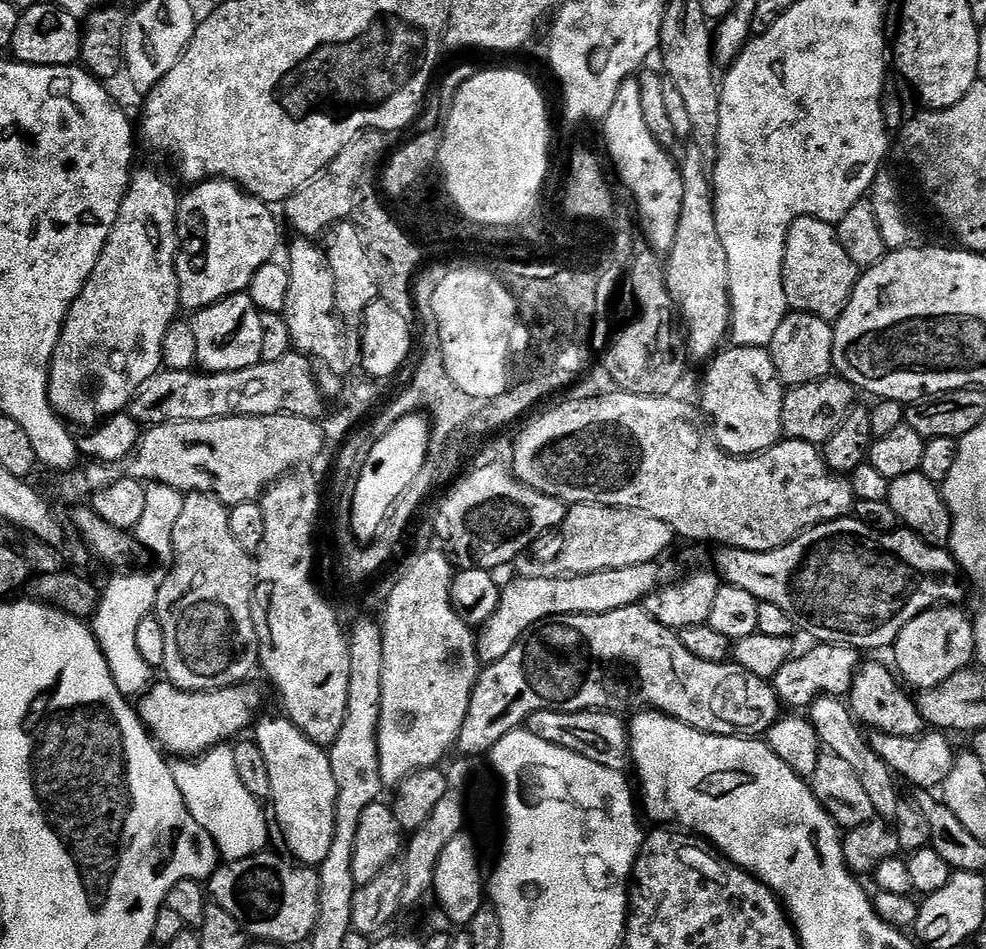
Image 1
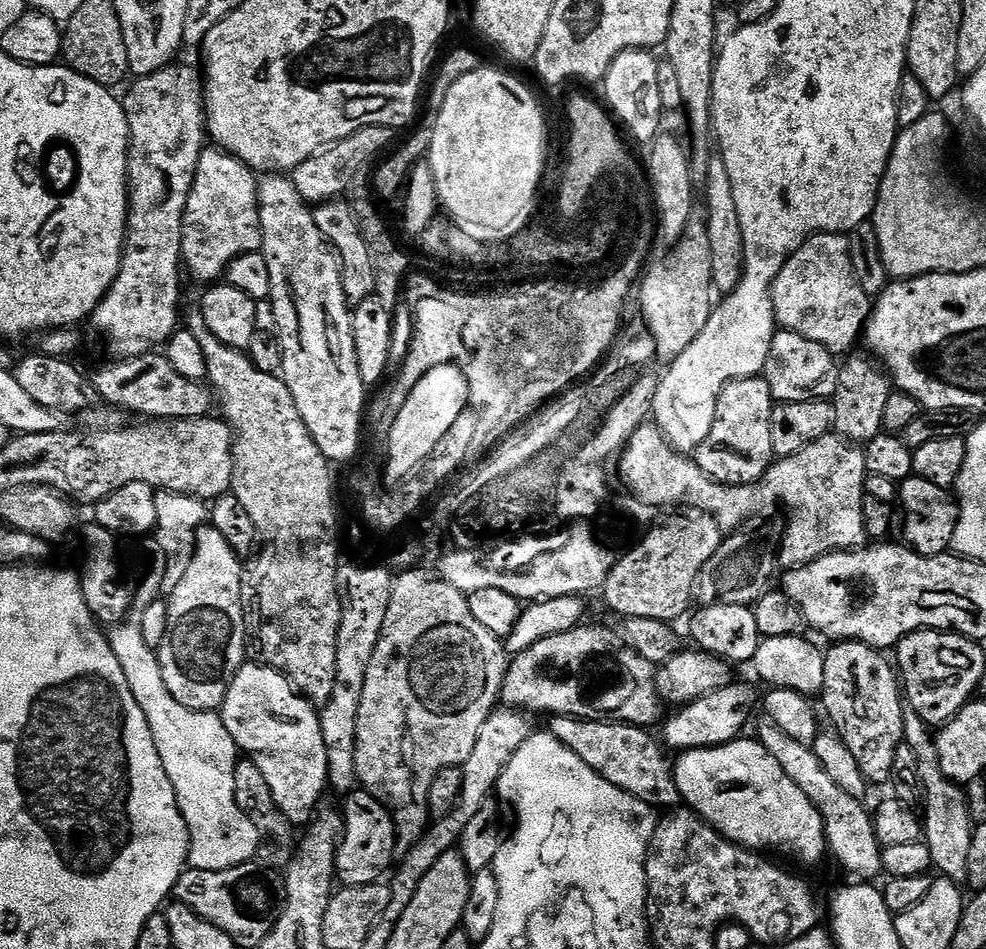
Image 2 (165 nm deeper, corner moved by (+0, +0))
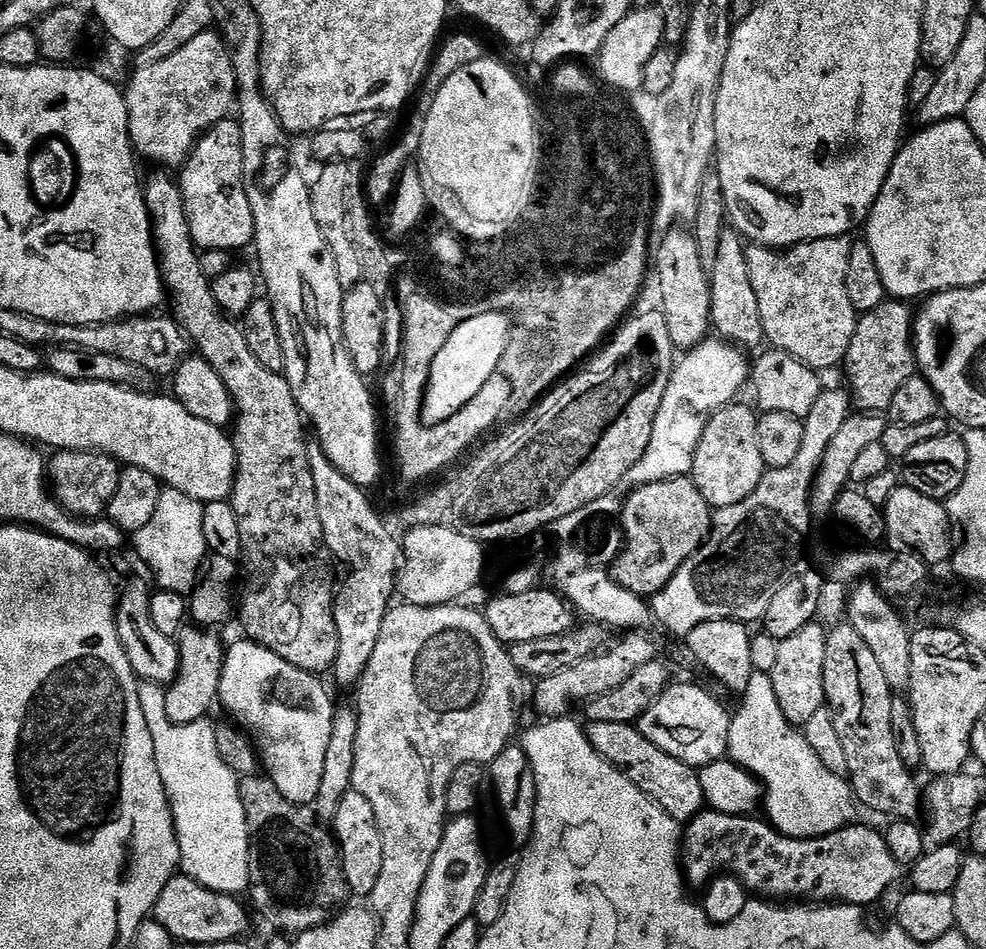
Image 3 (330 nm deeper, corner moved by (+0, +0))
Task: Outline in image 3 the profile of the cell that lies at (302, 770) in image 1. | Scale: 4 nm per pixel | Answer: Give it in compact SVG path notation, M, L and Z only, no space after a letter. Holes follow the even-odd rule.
M240 638L237 644L229 643L224 653L219 703L224 703L225 710L233 716L231 719L250 737L268 779L295 804L315 805L318 785L322 782L322 765L326 762L326 746L330 743L334 703L320 680L323 679L319 675L290 666L278 654L247 638Z

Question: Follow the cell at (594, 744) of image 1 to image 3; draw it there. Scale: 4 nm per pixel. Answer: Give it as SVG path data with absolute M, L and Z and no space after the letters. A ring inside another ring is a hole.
M591 722L586 728L590 746L598 750L598 754L608 764L620 769L642 794L646 794L660 804L662 810L670 814L677 822L687 822L692 820L699 812L705 811L706 801L700 773L697 769L691 768L686 762L678 762L666 750L658 750L650 738L646 738L640 733L636 724L623 724L622 722Z

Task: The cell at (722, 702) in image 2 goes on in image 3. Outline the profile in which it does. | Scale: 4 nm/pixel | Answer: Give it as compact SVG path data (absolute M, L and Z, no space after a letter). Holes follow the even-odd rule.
M669 683L668 689L641 714L640 733L658 750L666 750L678 762L686 762L691 768L702 769L716 760L725 759L730 738L732 716L710 693L696 684Z

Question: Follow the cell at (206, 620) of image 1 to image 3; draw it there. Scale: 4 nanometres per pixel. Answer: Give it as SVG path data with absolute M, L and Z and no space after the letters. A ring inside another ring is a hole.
M188 626L178 637L180 649L180 669L171 684L167 685L166 718L175 724L193 724L209 715L212 703L217 703L220 694L220 679L224 665L225 641L216 636L207 636L207 631L196 626Z

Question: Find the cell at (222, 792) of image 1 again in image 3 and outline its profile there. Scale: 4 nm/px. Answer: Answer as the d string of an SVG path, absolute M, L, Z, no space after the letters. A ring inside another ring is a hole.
M144 682L138 687L138 702L142 706L142 715L146 717L146 726L150 730L150 738L154 738L154 758L158 762L158 774L162 774L162 786L166 786L168 804L172 807L172 817L174 818L176 837L180 847L179 871L212 892L224 892L227 896L239 897L241 894L247 893L248 890L248 846L250 843L248 819L246 818L246 810L242 806L242 798L240 797L241 777L237 776L234 770L230 770L230 766L226 766L226 762L222 762L222 754L218 754L217 725L215 723L211 724L211 719L208 718L193 724L175 724L170 722L170 718L166 718L166 698L164 693L165 689L159 684Z

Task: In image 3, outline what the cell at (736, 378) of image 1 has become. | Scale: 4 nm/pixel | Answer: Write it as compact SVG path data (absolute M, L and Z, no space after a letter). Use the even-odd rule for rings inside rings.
M740 403L727 404L708 417L708 425L704 428L698 450L694 454L690 478L698 490L702 490L702 498L706 498L708 507L713 510L734 506L750 498L766 471L762 462L762 450L758 446L757 413L752 413L746 405Z

